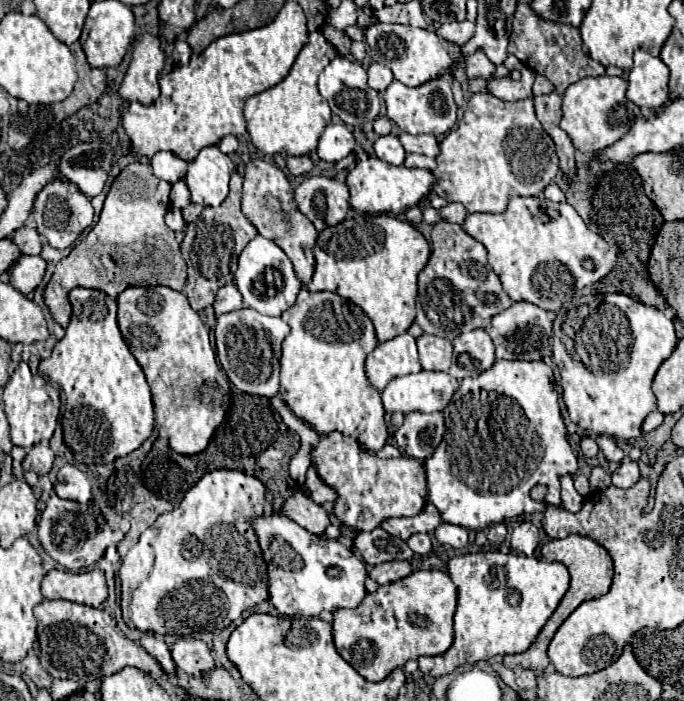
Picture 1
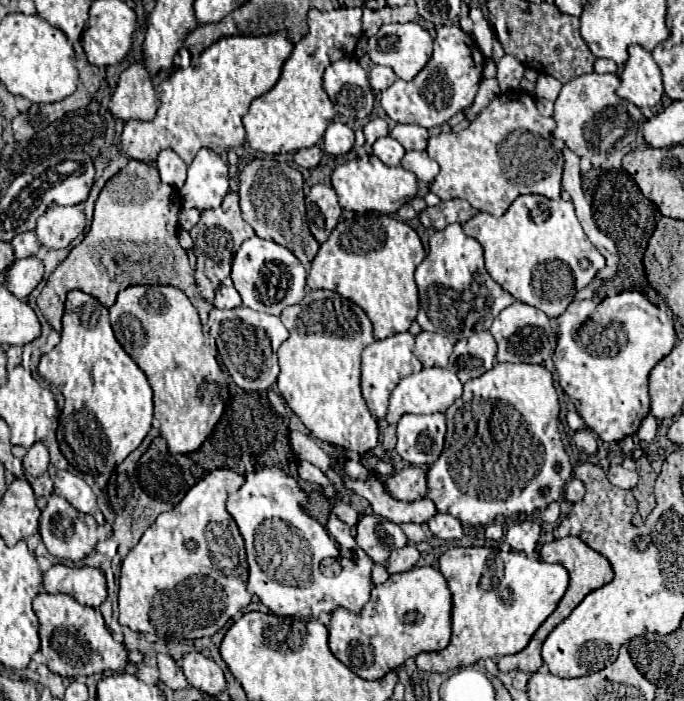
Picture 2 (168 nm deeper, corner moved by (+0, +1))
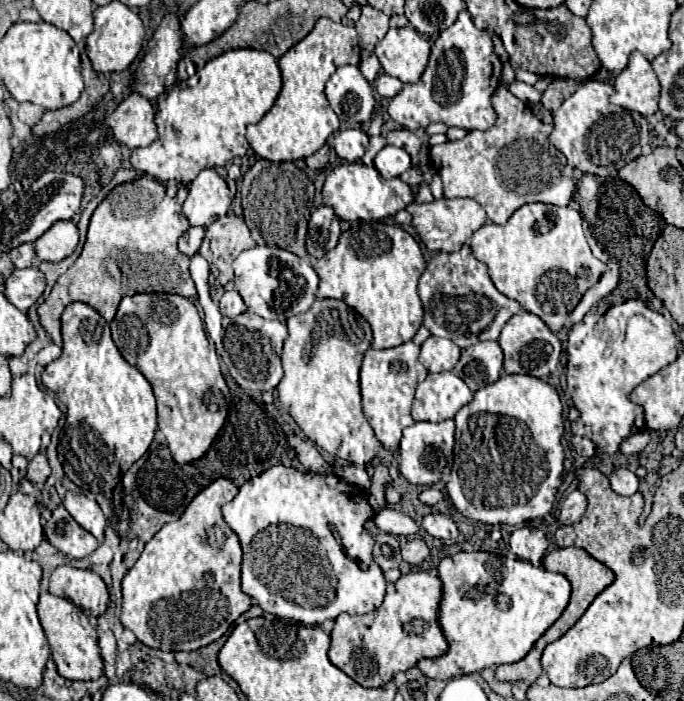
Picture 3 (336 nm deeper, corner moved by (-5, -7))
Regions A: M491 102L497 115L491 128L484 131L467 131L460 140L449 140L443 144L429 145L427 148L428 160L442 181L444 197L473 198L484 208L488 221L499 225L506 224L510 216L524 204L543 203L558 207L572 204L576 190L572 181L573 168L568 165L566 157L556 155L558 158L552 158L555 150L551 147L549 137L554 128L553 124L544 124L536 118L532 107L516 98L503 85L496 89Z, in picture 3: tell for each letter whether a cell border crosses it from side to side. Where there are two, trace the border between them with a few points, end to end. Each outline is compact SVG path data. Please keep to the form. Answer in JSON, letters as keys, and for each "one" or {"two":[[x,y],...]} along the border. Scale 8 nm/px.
{"A":"one"}

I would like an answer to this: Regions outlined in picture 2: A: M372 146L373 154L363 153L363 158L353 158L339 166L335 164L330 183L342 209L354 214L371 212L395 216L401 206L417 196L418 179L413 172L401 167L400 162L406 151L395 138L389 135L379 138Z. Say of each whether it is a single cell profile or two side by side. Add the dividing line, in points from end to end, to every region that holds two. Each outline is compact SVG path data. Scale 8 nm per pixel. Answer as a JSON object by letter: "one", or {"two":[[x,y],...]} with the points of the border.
{"A":{"two":[[372,154],[376,155],[387,165],[400,165]]}}

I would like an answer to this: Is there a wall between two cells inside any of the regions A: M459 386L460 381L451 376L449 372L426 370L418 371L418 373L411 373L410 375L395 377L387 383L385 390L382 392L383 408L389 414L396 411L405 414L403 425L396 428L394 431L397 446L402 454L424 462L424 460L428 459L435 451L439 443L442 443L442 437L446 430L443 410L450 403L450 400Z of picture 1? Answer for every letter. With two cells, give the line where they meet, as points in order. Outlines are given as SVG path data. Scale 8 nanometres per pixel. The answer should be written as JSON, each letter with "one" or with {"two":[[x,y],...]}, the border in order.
{"A":{"two":[[442,412],[411,411],[405,414]]}}

